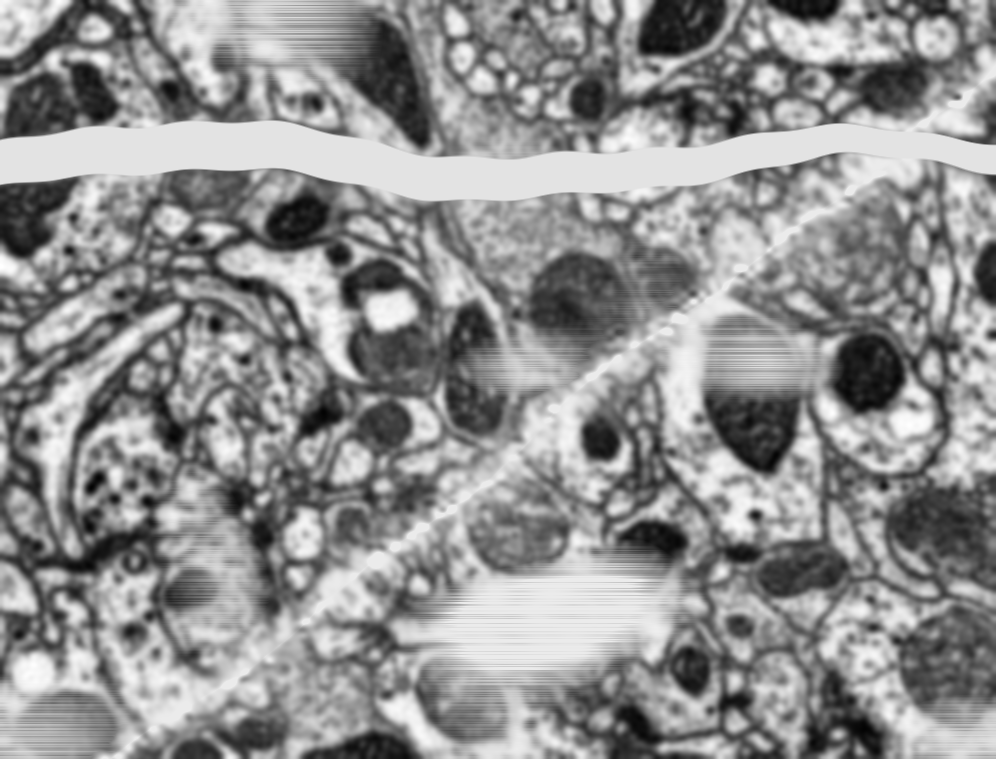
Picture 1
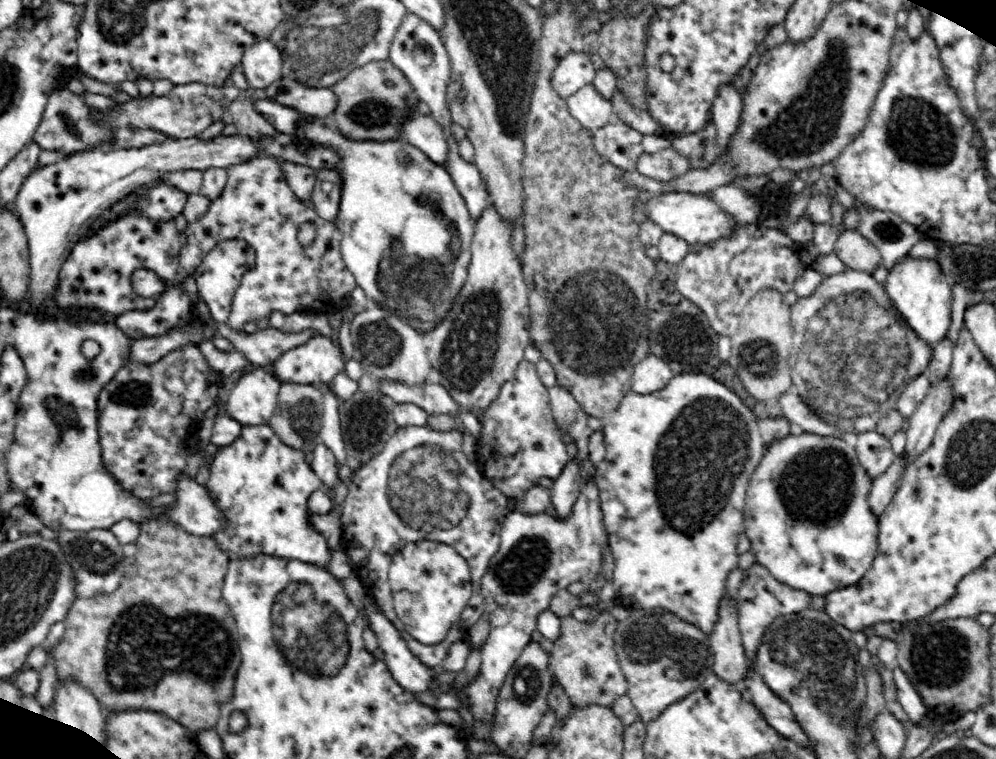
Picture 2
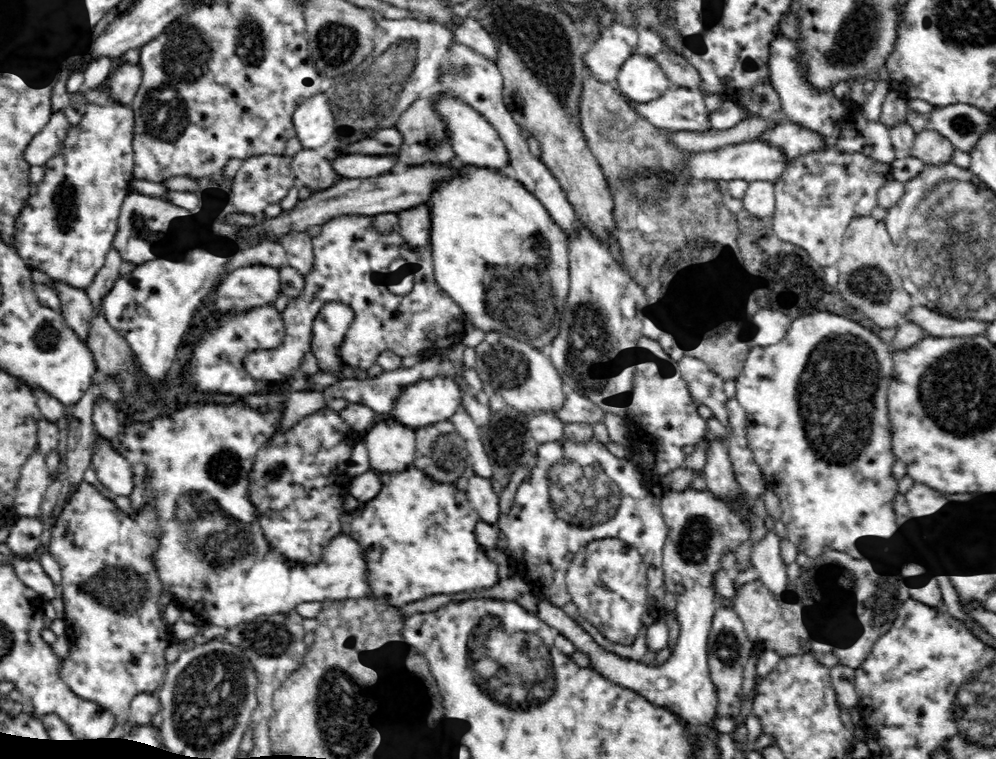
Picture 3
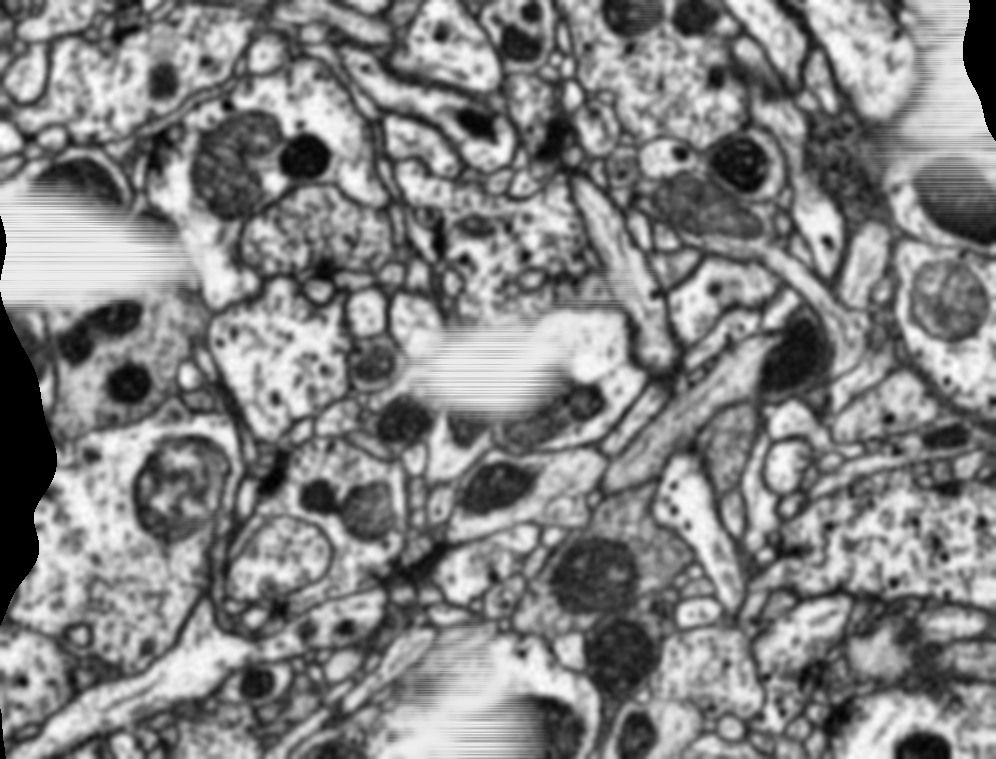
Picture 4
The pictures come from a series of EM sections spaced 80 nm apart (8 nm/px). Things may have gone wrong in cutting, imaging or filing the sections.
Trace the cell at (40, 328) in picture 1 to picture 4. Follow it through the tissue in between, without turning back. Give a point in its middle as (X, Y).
(599, 131)

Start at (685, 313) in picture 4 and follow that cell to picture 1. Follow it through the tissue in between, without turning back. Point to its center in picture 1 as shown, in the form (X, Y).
(363, 227)

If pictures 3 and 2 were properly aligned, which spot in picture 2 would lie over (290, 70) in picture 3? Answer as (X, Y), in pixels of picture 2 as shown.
(251, 9)

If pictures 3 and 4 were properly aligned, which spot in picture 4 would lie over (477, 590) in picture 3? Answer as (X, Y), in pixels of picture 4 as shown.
(250, 430)

